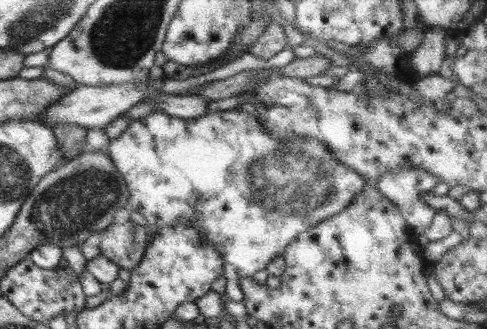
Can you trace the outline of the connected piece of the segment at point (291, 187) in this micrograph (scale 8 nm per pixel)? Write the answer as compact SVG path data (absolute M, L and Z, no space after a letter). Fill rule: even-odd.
M238 111L211 112L195 119L173 118L165 113L152 113L152 115L143 115L142 118L135 119L123 131L121 136L110 141L105 151L108 153L110 161L120 173L129 190L128 208L137 211L146 219L148 226L158 228L165 225L176 225L178 221L190 221L194 227L198 227L202 233L206 234L206 239L221 252L223 256L223 277L226 279L225 298L233 301L243 302L243 290L239 281L245 277L252 277L257 271L266 268L273 258L283 254L285 248L289 246L297 235L314 227L317 223L322 223L325 219L341 212L345 207L353 202L353 198L361 193L361 190L367 186L367 181L361 178L355 171L341 164L317 139L298 138L291 142L283 144L276 139L270 132L267 132L251 115Z

